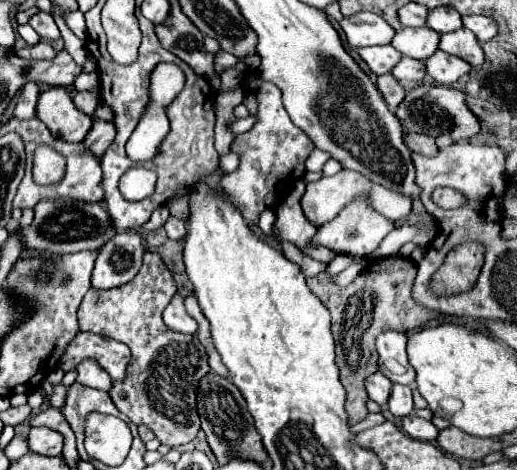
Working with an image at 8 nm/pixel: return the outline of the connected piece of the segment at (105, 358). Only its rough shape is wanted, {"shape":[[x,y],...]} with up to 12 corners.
{"shape":[[78,333],[58,367],[66,373],[92,357],[114,379],[124,381],[132,359],[128,345]]}

